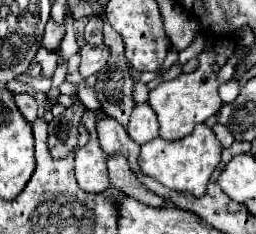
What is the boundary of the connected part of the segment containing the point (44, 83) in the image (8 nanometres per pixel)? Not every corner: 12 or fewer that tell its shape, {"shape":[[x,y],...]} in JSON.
{"shape":[[21,74],[17,80],[29,84],[33,90],[47,94],[51,80],[43,74],[29,78]]}

